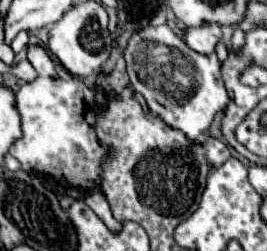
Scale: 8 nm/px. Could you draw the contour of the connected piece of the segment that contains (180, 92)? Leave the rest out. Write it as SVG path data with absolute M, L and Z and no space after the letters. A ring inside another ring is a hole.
M167 22L160 26L145 26L133 32L127 44L125 62L131 88L145 98L149 112L161 118L167 126L175 126L175 130L181 130L193 144L197 144L201 136L209 132L215 114L225 110L225 106L229 104L229 94L221 82L221 64L217 60L217 54L201 56L195 50L189 50L183 35L177 35ZM175 50L191 60L191 76L183 76L183 72L173 64L171 52Z

